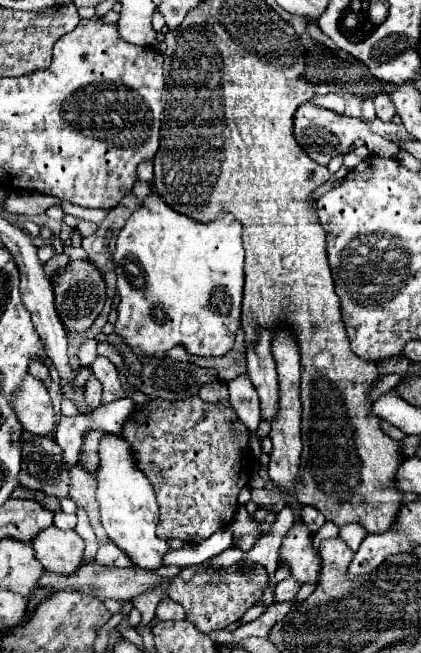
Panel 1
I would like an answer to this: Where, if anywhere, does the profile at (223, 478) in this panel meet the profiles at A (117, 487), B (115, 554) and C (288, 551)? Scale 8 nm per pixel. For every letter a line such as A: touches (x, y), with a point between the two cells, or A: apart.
A: touches (149, 482)
B: apart
C: apart

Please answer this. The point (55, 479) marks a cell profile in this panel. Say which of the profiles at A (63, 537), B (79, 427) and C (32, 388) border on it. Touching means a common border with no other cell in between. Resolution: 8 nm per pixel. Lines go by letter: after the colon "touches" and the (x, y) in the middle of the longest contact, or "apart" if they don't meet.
A: apart
B: touches (63, 451)
C: touches (36, 434)

